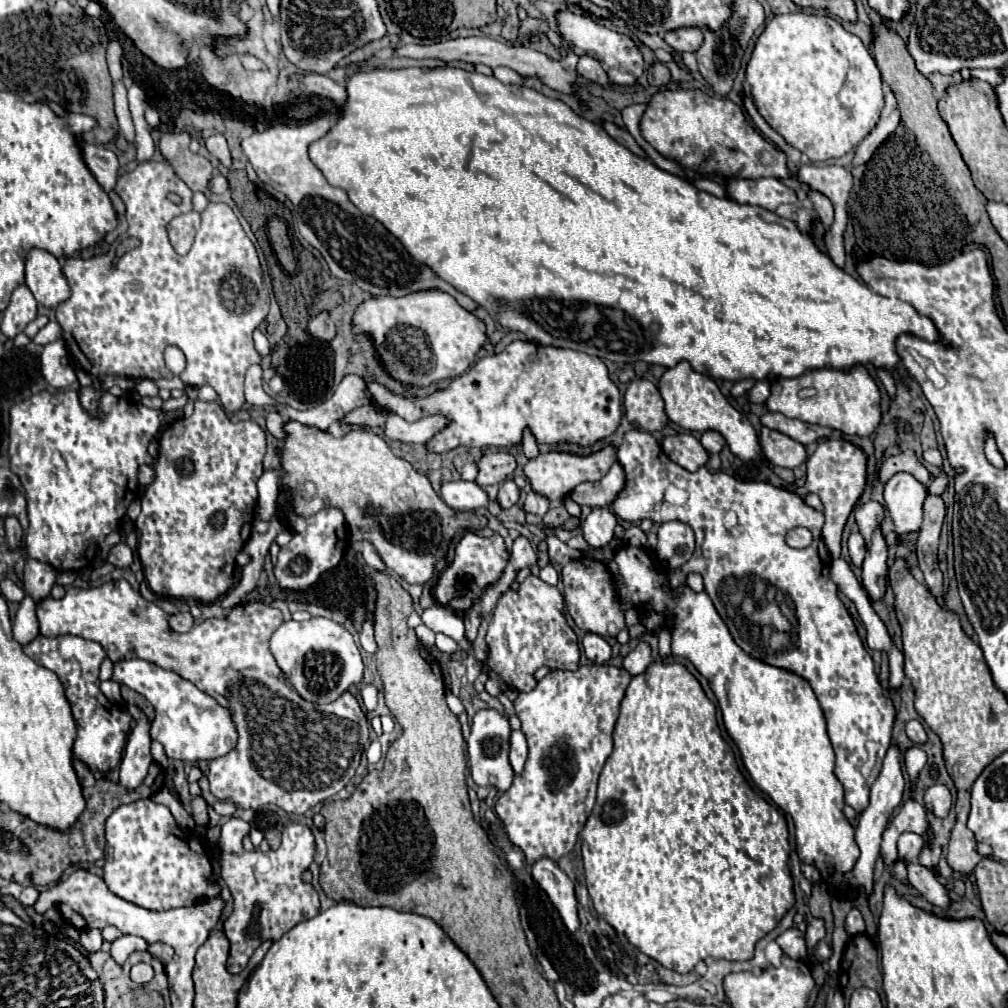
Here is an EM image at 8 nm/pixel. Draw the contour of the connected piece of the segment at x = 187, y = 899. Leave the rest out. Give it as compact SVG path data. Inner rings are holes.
M134 800L110 814L106 820L104 860L104 882L110 892L148 910L192 906L200 898L216 898L220 894L200 838L184 836L170 810L152 800Z

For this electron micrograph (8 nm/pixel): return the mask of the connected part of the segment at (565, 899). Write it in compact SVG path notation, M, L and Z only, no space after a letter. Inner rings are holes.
M542 858L532 866L532 876L540 884L540 888L548 894L556 910L560 912L570 934L576 934L580 920L578 920L578 908L576 908L574 882L548 858Z

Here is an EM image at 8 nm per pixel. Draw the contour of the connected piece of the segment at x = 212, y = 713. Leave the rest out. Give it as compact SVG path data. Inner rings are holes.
M122 660L114 666L114 676L118 684L126 684L144 698L152 702L155 718L151 722L150 738L164 746L168 758L180 762L214 760L236 748L238 732L232 720L232 712L220 706L212 696L198 690L192 682L184 680L172 670L162 670L160 666L146 660Z

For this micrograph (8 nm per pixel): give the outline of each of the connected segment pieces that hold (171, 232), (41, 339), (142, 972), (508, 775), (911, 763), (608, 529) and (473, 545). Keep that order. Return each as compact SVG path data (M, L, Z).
M168 228L168 238L178 254L186 254L194 242L194 230L188 228Z
M48 322L36 336L34 336L34 342L36 344L48 344L48 342L54 342L62 336L62 330L60 330L60 324L58 322Z
M136 964L136 966L132 966L130 974L132 974L130 978L132 978L134 982L142 982L142 984L150 982L150 980L152 980L152 976L154 976L152 966L148 966L148 964Z
M480 710L474 716L472 732L468 738L468 754L470 754L470 772L478 786L494 786L498 790L508 790L514 778L514 770L508 762L508 738L510 738L508 720L496 710Z
M912 746L910 750L906 750L904 758L906 758L906 772L910 774L912 780L916 780L918 778L918 772L926 764L926 752L920 746Z
M594 508L586 516L582 532L590 546L604 548L614 538L614 526L616 526L616 516L608 508Z
M468 532L456 546L454 562L442 572L442 576L434 588L434 596L436 596L438 604L452 608L456 612L468 610L482 596L484 588L498 580L500 572L506 566L506 560L508 560L508 552L506 552L502 536L496 534L492 538L480 538L474 532Z

